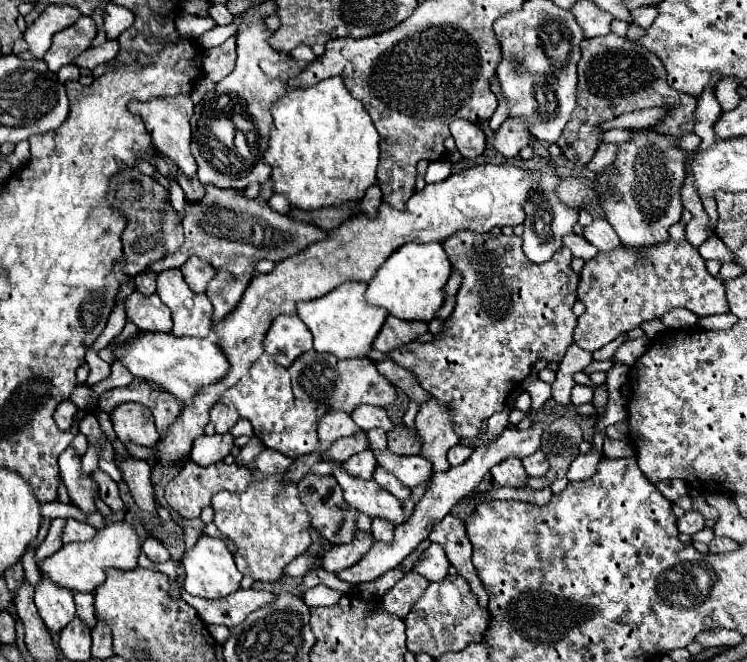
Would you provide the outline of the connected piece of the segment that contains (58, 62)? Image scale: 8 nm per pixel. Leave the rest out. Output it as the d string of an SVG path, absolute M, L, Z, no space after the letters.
M80 16L72 26L58 32L52 40L50 50L44 56L44 62L48 64L50 72L56 74L62 66L72 64L78 54L90 48L92 40L96 38L96 32L96 24L88 16Z

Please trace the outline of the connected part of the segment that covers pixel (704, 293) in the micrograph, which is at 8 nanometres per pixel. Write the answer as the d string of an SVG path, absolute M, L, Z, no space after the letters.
M668 240L668 244L640 250L622 246L608 254L600 252L582 268L578 300L584 302L586 312L578 318L574 342L588 352L600 350L608 342L616 340L622 332L628 332L646 320L660 318L664 312L676 306L688 308L700 318L728 312L724 282L706 272L702 256L686 240Z

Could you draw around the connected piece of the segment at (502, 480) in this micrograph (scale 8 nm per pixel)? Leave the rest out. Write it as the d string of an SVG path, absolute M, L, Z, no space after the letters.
M508 458L500 464L496 464L490 470L490 474L498 486L510 486L510 488L526 486L526 478L528 478L528 474L524 472L524 466L518 458Z

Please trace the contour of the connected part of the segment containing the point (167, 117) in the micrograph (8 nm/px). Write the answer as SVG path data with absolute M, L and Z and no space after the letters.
M176 94L172 98L158 98L158 104L144 104L140 100L132 100L130 102L130 112L140 116L144 120L146 132L152 138L152 144L158 148L158 152L166 154L168 158L172 158L176 162L176 166L188 176L192 178L196 174L196 162L194 156L190 154L190 118L192 118L192 100L188 94Z

